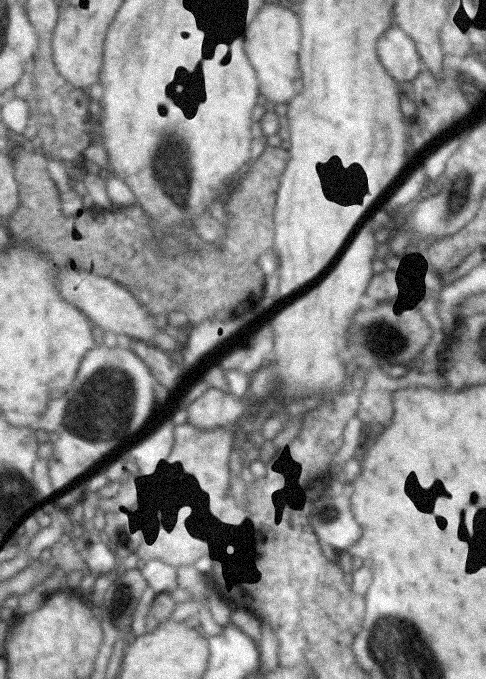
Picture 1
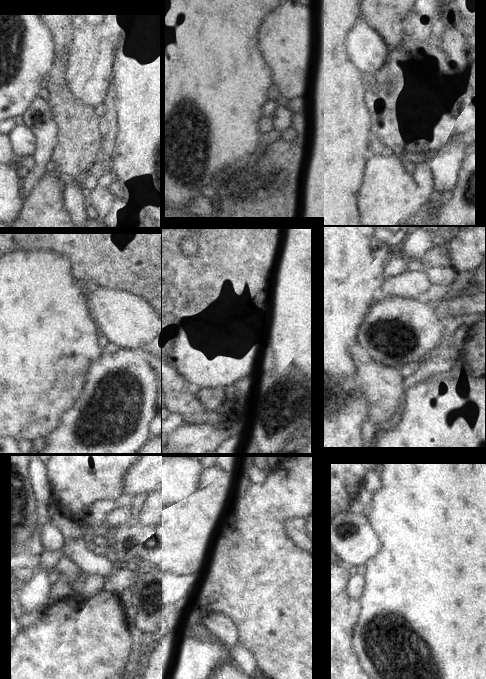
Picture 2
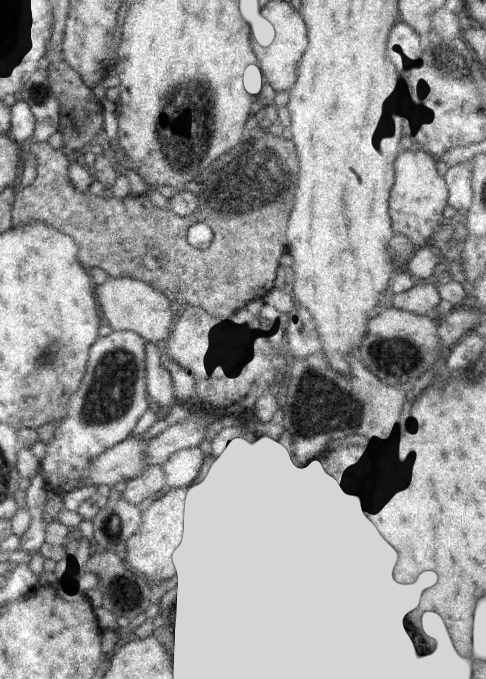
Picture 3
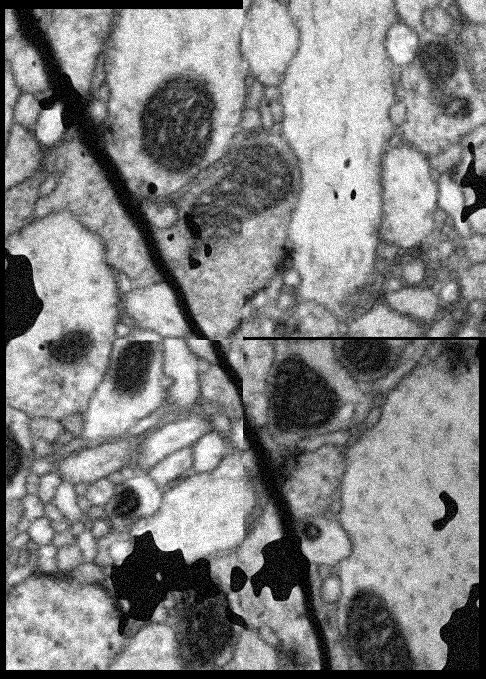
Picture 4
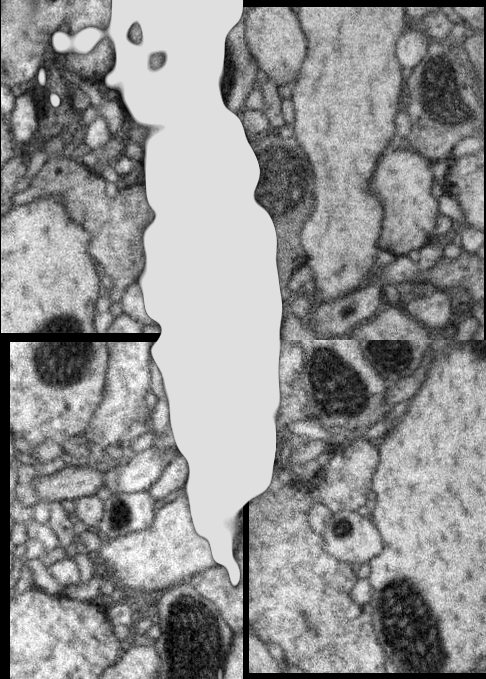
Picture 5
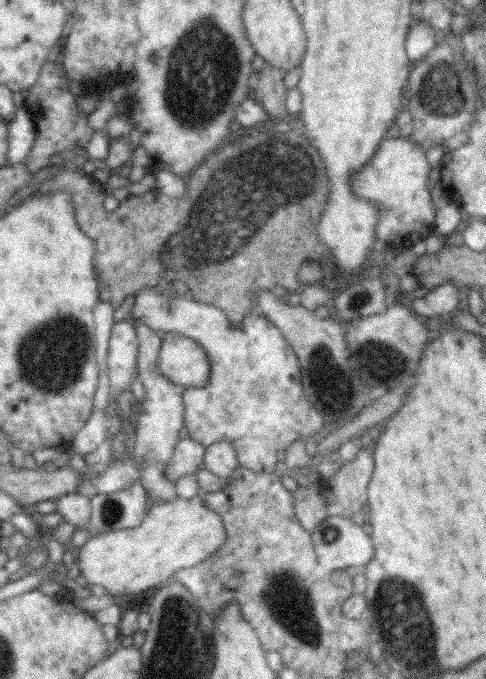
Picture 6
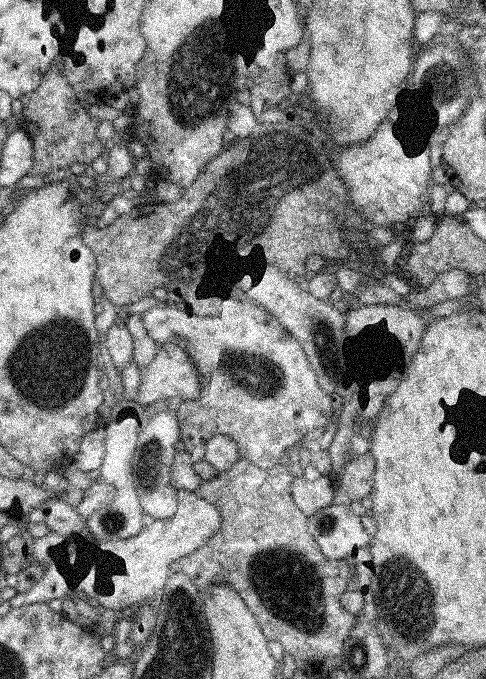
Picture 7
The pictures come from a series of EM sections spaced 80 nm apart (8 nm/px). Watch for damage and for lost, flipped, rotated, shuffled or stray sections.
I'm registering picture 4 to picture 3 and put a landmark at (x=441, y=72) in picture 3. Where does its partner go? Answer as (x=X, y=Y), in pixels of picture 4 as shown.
(x=434, y=72)

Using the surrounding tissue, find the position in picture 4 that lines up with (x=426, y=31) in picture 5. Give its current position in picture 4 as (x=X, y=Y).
(x=422, y=24)

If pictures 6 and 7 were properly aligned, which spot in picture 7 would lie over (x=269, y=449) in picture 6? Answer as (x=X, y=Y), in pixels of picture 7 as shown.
(x=271, y=438)

